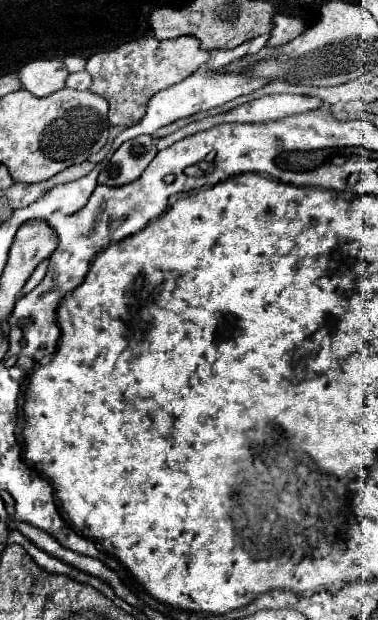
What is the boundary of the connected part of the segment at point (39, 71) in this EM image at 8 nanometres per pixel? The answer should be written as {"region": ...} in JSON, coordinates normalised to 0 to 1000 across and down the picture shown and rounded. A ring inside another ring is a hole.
{"region":[[[108,94],[56,110],[56,135],[93,155],[130,155],[172,142],[183,113],[156,94]]]}

